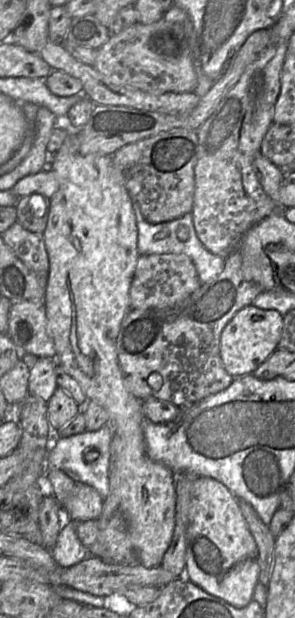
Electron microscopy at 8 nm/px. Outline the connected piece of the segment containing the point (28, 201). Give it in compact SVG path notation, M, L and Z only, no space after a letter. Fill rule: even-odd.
M34 193L19 198L16 205L17 221L26 230L44 233L50 208L50 198Z

